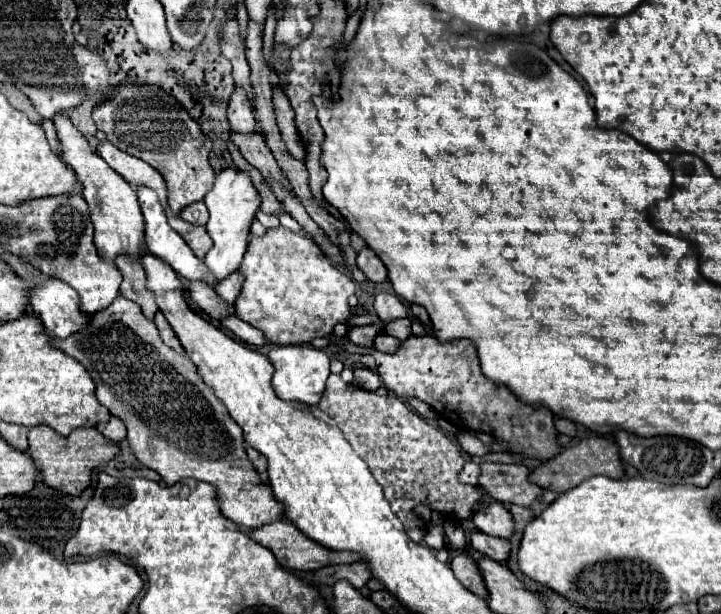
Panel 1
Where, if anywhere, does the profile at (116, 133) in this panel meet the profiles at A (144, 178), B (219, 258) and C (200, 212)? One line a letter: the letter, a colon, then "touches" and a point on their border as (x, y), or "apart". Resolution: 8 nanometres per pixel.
A: touches (146, 163)
B: touches (212, 186)
C: touches (188, 205)

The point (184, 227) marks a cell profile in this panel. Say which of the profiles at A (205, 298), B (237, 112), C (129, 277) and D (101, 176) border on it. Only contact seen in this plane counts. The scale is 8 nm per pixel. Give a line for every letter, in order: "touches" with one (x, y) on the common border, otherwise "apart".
A: apart
B: apart
C: apart
D: apart

